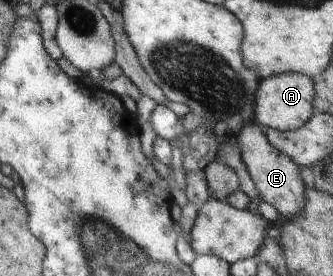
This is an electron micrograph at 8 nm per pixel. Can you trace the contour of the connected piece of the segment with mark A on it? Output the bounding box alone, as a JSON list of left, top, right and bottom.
[254,73,314,131]

